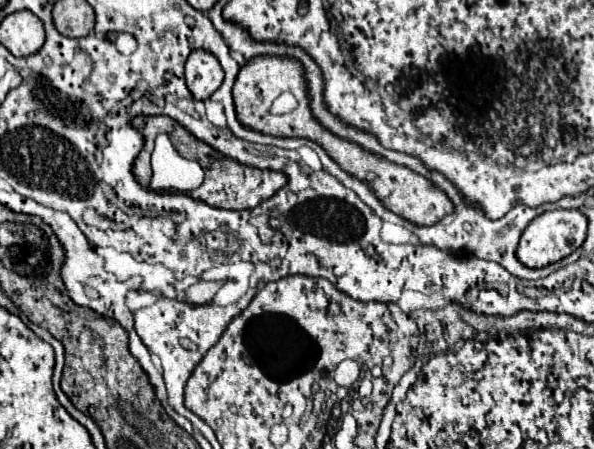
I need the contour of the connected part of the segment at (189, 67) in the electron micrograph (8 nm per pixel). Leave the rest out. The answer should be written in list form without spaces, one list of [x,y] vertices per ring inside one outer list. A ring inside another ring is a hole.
[[[196,49],[190,53],[185,63],[184,75],[194,99],[200,101],[208,99],[222,85],[224,79],[224,71],[218,59],[206,49]]]

